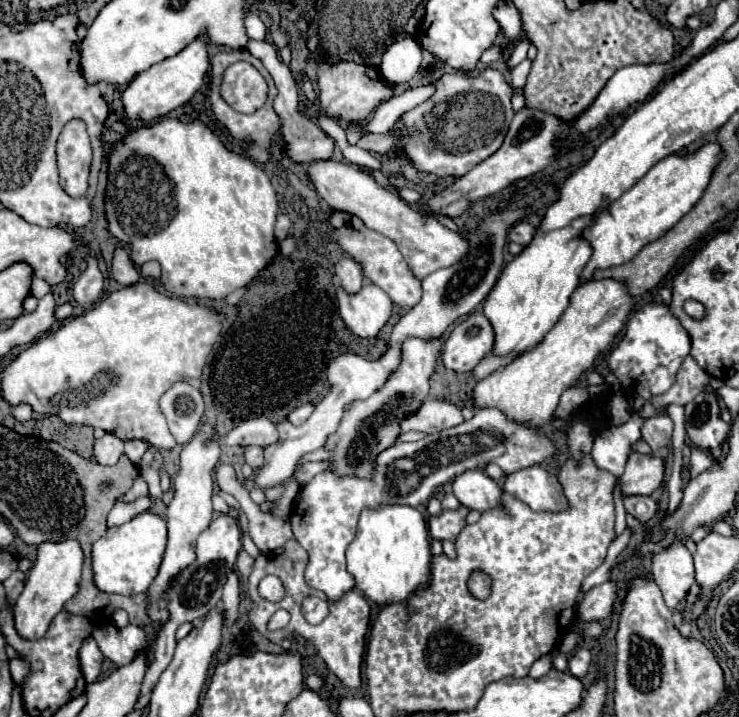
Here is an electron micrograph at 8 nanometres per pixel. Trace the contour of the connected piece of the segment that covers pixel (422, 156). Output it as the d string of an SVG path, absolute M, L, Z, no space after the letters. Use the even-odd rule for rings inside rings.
M487 68L475 78L465 74L445 74L435 82L435 86L437 92L427 102L401 116L405 130L399 146L417 170L431 172L435 176L461 178L473 166L495 154L503 144L507 128L513 120L513 88L507 86L505 76L493 68ZM439 86L445 86L445 94L441 96ZM439 146L445 152L439 152Z

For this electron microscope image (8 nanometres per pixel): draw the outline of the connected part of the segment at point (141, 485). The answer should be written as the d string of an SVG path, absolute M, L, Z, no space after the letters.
M137 478L135 484L131 486L131 490L119 496L119 502L133 502L133 500L137 500L137 498L141 498L141 496L147 496L147 494L149 494L147 484L145 484L141 478Z

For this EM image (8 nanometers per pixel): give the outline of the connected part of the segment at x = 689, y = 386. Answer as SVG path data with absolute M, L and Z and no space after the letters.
M687 356L683 366L677 372L677 380L673 384L673 388L669 388L669 392L665 392L665 396L657 396L657 400L649 400L645 402L645 406L639 410L641 416L651 418L657 416L657 408L661 406L669 406L669 404L687 404L691 402L697 394L701 394L705 390L705 386L709 384L709 374L693 360L693 356Z

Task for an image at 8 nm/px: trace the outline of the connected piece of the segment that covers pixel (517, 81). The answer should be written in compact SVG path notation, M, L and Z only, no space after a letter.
M525 58L525 60L511 72L511 86L517 88L517 90L521 90L521 88L525 86L525 80L527 80L529 72L531 72L531 60Z

